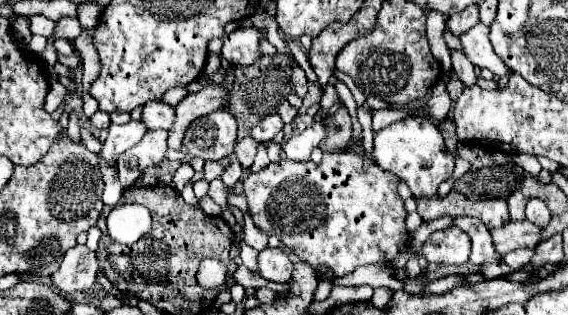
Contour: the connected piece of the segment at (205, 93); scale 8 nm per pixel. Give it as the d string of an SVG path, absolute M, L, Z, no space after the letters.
M216 82L206 84L196 94L188 94L176 106L176 122L168 132L168 148L180 150L184 132L190 126L190 122L194 122L196 118L200 118L204 114L210 114L212 110L226 108L228 106L228 96L226 94L228 94L228 90L224 90L224 86L216 84Z

